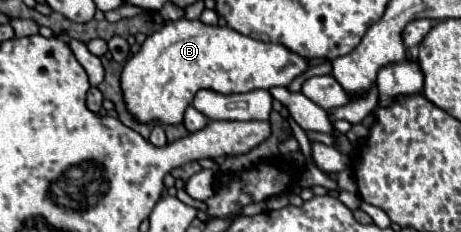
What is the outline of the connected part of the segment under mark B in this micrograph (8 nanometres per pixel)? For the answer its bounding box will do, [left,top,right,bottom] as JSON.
[120,19,306,125]

